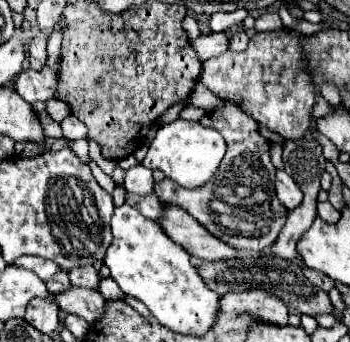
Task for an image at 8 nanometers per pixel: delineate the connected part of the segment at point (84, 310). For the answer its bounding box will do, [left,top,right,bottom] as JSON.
[53,286,105,324]

